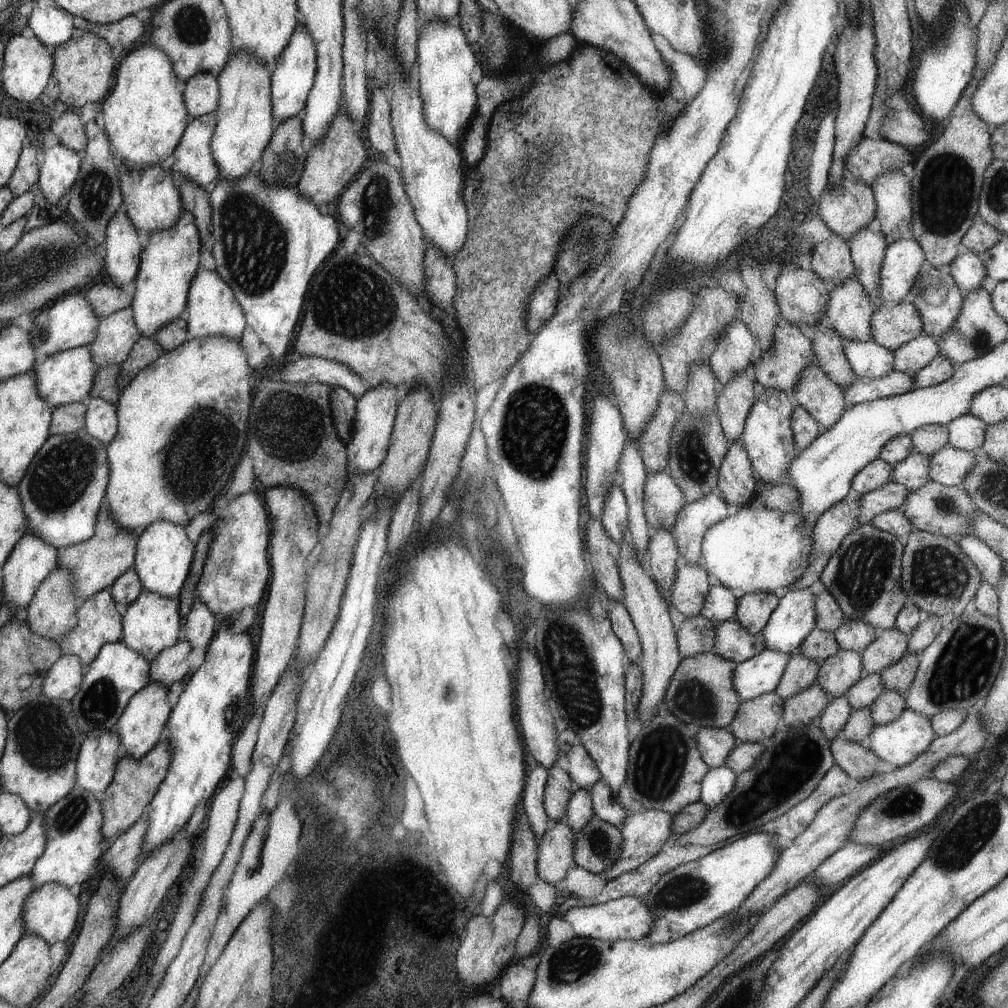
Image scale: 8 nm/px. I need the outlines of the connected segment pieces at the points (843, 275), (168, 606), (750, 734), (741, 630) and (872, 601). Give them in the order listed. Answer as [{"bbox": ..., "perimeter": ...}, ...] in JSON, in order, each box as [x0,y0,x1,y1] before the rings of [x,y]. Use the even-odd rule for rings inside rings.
[{"bbox":[811,232,856,286],"perimeter":[[[834,232],[813,246],[811,264],[812,271],[832,286],[856,278],[851,248],[848,242]]]},{"bbox":[121,590,180,661],"perimeter":[[[144,590],[143,594],[134,603],[122,609],[121,613],[123,615],[123,641],[143,653],[149,661],[153,661],[162,651],[178,643],[180,616],[178,616],[176,599]]]},{"bbox":[728,694,784,743],"perimeter":[[[763,694],[740,703],[738,715],[728,729],[738,743],[766,743],[781,729],[784,700],[778,694]]]},{"bbox":[713,620,767,664],"perimeter":[[[736,620],[716,624],[713,652],[736,664],[747,661],[766,650],[767,642],[761,633],[751,633]]]},{"bbox":[821,523,904,630],"perimeter":[[[868,523],[859,524],[842,541],[840,548],[830,557],[824,570],[821,572],[822,584],[838,603],[846,619],[864,621],[866,624],[878,627],[881,630],[894,629],[895,620],[904,608],[904,584],[902,581],[903,568],[900,568],[902,544],[896,540],[892,533],[885,533],[875,525]]]}]

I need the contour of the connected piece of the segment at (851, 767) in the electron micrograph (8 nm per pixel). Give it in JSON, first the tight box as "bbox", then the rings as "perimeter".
{"bbox":[832,736,878,781],"perimeter":[[[840,736],[832,741],[835,764],[841,766],[850,778],[857,781],[869,779],[878,764],[878,756],[866,745],[846,741]]]}

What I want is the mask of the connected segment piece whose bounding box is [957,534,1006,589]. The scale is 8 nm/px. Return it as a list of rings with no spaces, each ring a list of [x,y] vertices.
[[[974,534],[961,536],[957,542],[966,556],[977,566],[982,579],[995,589],[1006,576],[1005,562]]]

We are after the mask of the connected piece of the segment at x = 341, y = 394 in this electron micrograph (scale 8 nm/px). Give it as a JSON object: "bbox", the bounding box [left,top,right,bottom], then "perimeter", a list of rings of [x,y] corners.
{"bbox":[331,387,357,444],"perimeter":[[[332,387],[331,412],[334,415],[335,428],[346,444],[351,439],[357,399],[348,389]]]}

